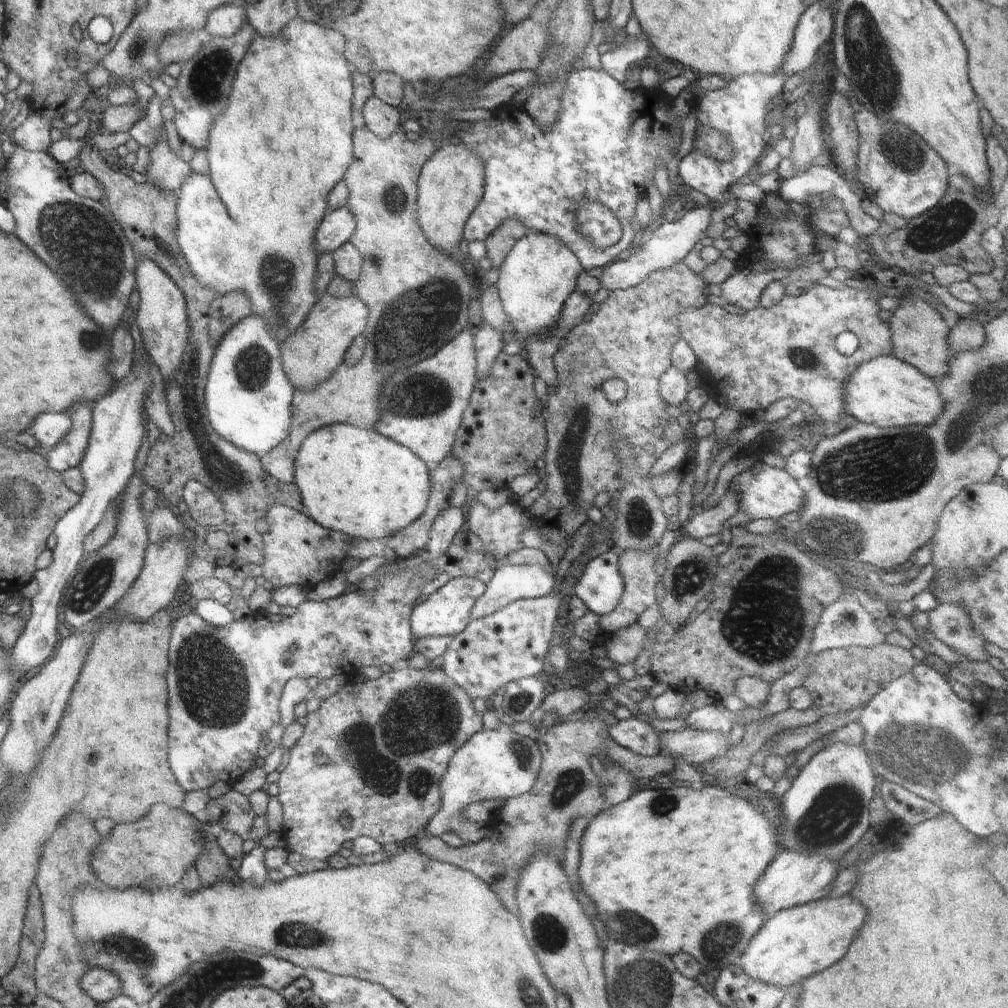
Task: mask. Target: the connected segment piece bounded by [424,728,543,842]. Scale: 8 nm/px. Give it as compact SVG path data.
M505 728L495 730L482 729L474 733L456 752L452 755L447 766L447 771L440 783L441 788L441 809L431 818L424 830L424 834L440 837L446 832L454 832L461 839L470 842L481 841L488 836L490 820L488 824L471 821L466 815L466 807L474 801L495 801L496 799L508 800L510 797L520 796L528 792L536 782L536 777L540 774L542 755L538 742L533 738L515 733Z

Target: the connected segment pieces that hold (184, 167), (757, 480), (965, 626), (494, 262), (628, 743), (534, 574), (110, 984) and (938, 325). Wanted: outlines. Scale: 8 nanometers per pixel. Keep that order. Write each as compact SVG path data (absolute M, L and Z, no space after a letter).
M162 129L154 146L149 148L149 160L145 169L147 181L163 193L177 193L191 172L190 165L170 149L166 131Z
M763 463L755 473L743 471L731 480L730 486L735 487L739 499L739 510L748 514L752 519L772 519L777 522L780 516L789 512L801 513L805 502L805 491L798 485L785 469L779 469Z
M940 600L935 608L928 611L928 616L929 628L940 642L948 644L970 661L984 662L989 656L983 646L987 641L977 631L969 614L961 605Z
M517 218L504 219L491 235L483 240L485 257L490 260L491 268L500 268L514 243L526 236L531 230Z
M633 716L627 720L617 721L616 724L607 727L607 731L617 745L631 750L634 754L652 758L660 752L657 731L642 718Z
M508 564L501 566L493 572L492 578L486 584L486 592L481 594L471 608L471 621L487 617L501 608L522 599L535 599L546 596L554 592L556 584L556 568L550 564L549 569L545 569L539 564L516 565Z
M103 967L89 968L80 984L82 990L96 1002L105 1003L122 992L119 976Z
M907 292L906 296L900 296L899 299L902 304L894 308L892 316L886 322L891 330L892 354L901 361L915 366L931 379L942 378L948 372L949 358L952 356L947 343L950 328L942 315L917 295Z

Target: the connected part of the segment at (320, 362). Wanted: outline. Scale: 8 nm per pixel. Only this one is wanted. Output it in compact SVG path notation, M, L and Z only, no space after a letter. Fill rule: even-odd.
M324 294L309 310L302 328L284 341L283 369L295 389L313 391L320 383L326 382L329 376L342 364L346 350L356 336L367 328L367 306L360 297L333 297Z

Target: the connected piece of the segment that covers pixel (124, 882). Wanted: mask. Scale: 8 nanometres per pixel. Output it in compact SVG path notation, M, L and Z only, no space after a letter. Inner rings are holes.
M158 803L152 806L152 814L138 822L116 824L110 836L104 838L104 846L100 846L100 854L96 852L96 860L92 858L92 862L96 864L96 874L100 874L100 880L106 886L122 890L138 884L162 889L162 886L176 884L182 874L195 864L202 850L204 842L199 820L182 809Z

